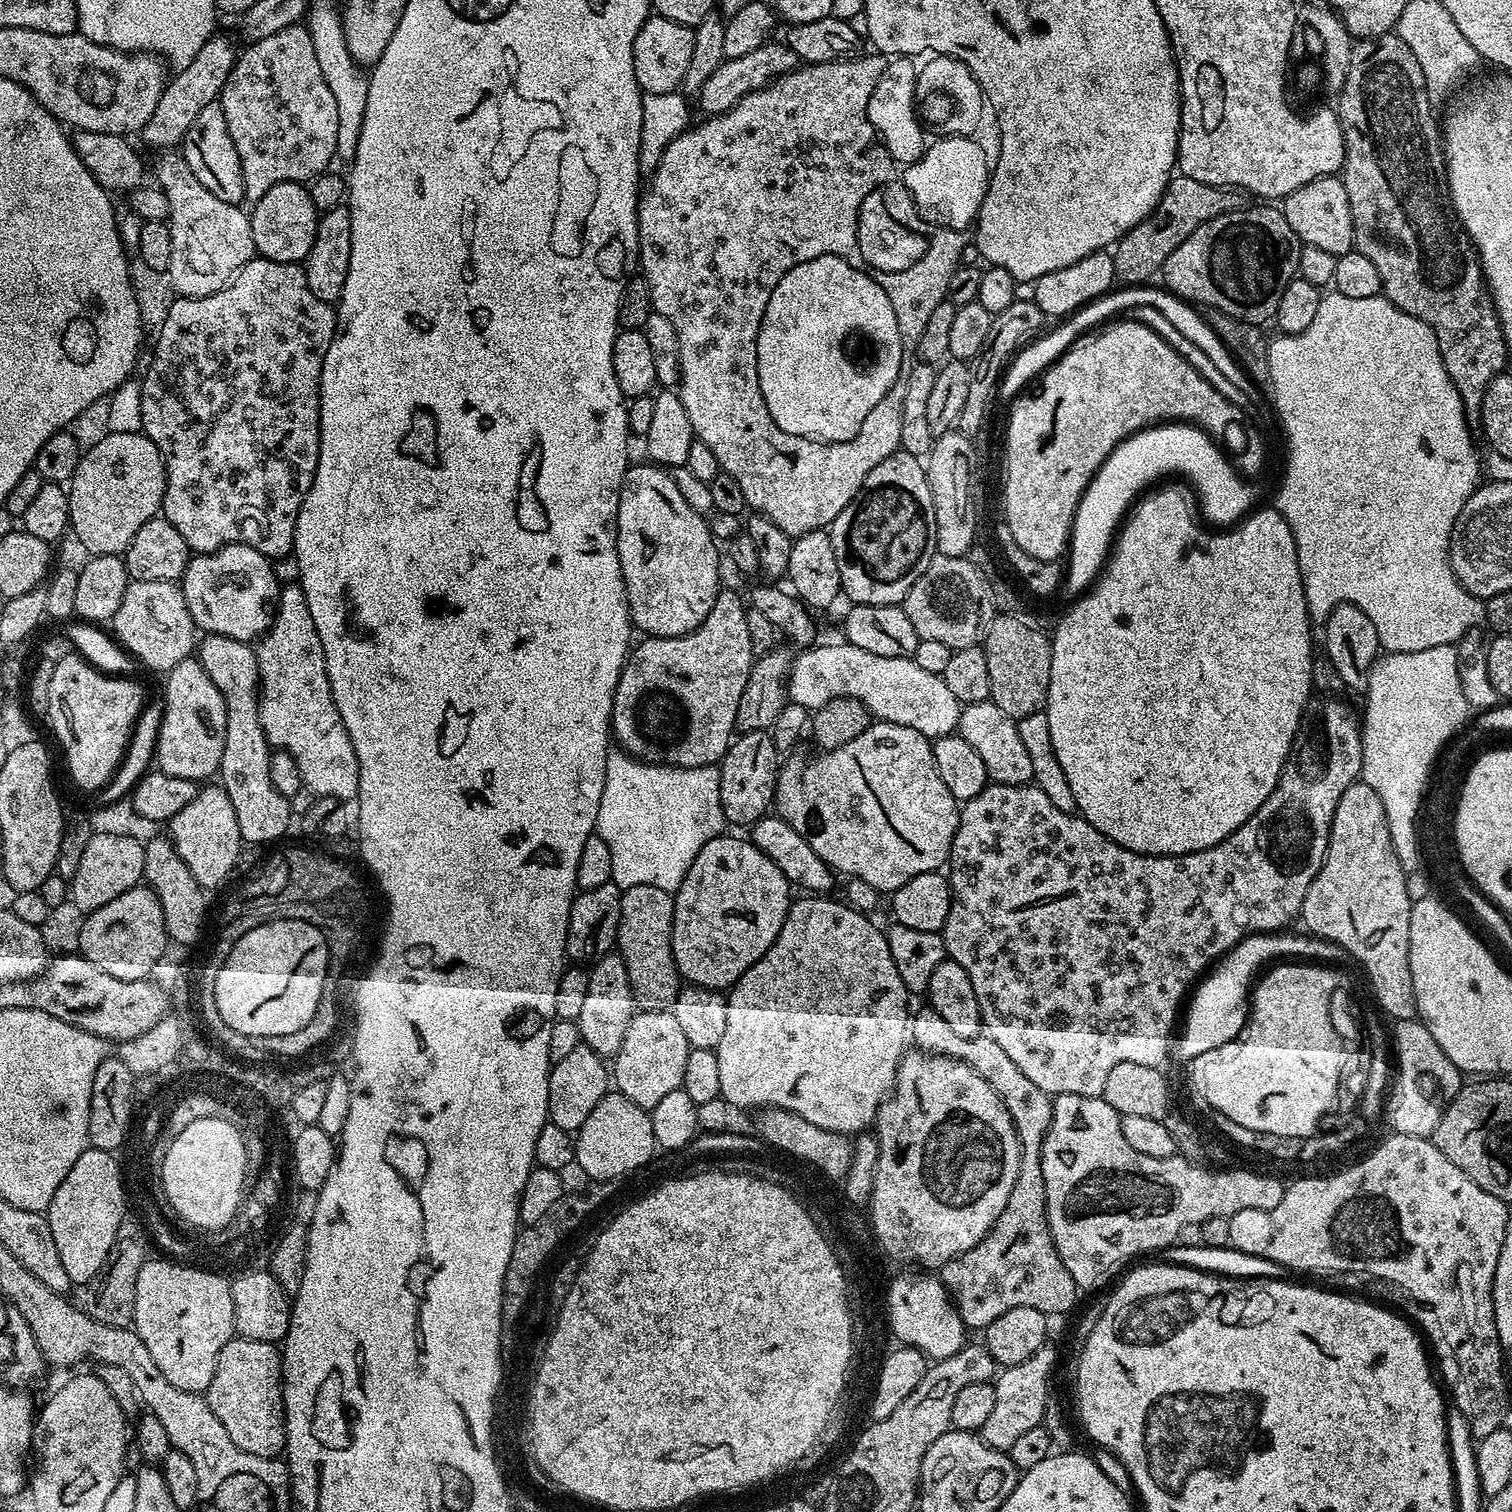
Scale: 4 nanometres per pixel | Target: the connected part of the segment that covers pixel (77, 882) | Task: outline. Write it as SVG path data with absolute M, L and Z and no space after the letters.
M97 831L82 850L82 862L70 881L70 900L81 914L89 914L106 906L108 902L139 885L144 878L144 846L132 836L119 836L116 832Z

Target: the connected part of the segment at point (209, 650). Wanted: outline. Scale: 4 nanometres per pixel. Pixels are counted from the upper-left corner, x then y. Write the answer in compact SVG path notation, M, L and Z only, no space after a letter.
M205 635L198 644L198 659L202 670L210 674L210 682L218 686L222 702L226 702L226 738L222 746L219 783L234 805L241 841L245 845L265 846L287 834L288 823L294 820L294 815L289 797L278 794L278 790L274 790L274 782L270 782L272 752L260 721L260 662L257 649L247 640Z

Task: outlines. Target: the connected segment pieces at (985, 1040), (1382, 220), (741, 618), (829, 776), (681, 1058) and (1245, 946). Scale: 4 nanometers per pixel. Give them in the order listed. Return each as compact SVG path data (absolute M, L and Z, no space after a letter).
M924 1006L921 1012L913 1011L910 1016L910 1040L921 1052L927 1052L929 1056L949 1056L955 1060L966 1062L1002 1098L1006 1110L1016 1127L1016 1133L1020 1139L1020 1169L1018 1178L1014 1182L1014 1190L1010 1190L1010 1202L1006 1202L1006 1210L994 1222L994 1226L988 1231L978 1243L968 1252L963 1252L960 1256L954 1257L950 1262L946 1262L944 1267L939 1269L938 1279L944 1284L945 1290L951 1297L953 1304L956 1305L961 1322L965 1329L983 1330L987 1328L994 1318L998 1318L1006 1310L1014 1310L1022 1306L1030 1306L1030 1310L1038 1310L1045 1314L1052 1312L1068 1312L1076 1304L1078 1289L1074 1278L1070 1278L1070 1270L1062 1266L1062 1258L1058 1258L1058 1250L1052 1241L1052 1235L1048 1229L1048 1207L1046 1206L1046 1178L1042 1178L1042 1158L1040 1151L1044 1145L1044 1139L1048 1133L1048 1127L1052 1121L1052 1102L1053 1097L1048 1093L1038 1090L1026 1074L1022 1074L1013 1060L1007 1056L1006 1050L994 1042L994 1038L985 1035L983 1038L967 1040L959 1034L954 1034L950 1026L942 1019L942 1014L938 1014L931 1006Z
M1395 34L1357 39L1352 46L1350 70L1338 103L1344 135L1342 179L1346 186L1346 198L1350 198L1355 251L1366 254L1366 258L1378 266L1382 292L1389 302L1435 330L1442 362L1460 391L1465 409L1472 414L1479 413L1484 388L1490 386L1490 378L1505 371L1507 364L1504 363L1510 356L1510 350L1504 341L1496 308L1484 285L1484 274L1475 247L1467 246L1460 252L1462 236L1454 227L1457 218L1452 211L1452 200L1448 197L1442 130L1437 117L1436 120L1432 117L1434 104L1426 90L1422 66L1418 66L1418 58L1414 58L1410 46L1406 46L1406 42Z
M722 590L716 596L714 606L710 614L692 632L687 632L681 636L650 636L641 639L641 644L631 649L628 659L624 661L624 669L620 672L620 677L616 683L616 693L612 703L612 727L611 735L614 737L621 749L630 756L635 756L638 760L644 760L647 764L671 764L673 768L706 768L719 765L720 759L726 754L728 745L734 739L734 729L736 726L736 714L738 702L742 698L742 690L746 690L748 679L752 673L754 663L754 653L750 646L750 626L748 625L748 613L746 611L745 597L739 596L736 592Z
M883 722L869 723L868 729L858 738L846 742L844 746L838 746L829 752L821 751L820 756L792 756L788 761L779 765L774 783L774 812L781 816L810 846L814 846L814 854L822 858L832 869L833 873L844 875L844 878L861 880L866 882L866 886L873 888L878 894L891 894L906 886L910 878L918 878L918 874L935 872L943 869L948 863L948 855L954 842L954 834L960 825L961 805L946 790L946 785L942 783L942 778L938 778L938 770L934 766L934 754L932 753L932 740L929 737L918 734L918 730L910 730L910 726L898 726L897 724L885 724Z
M675 1011L641 1012L626 1026L626 1038L614 1058L614 1088L630 1102L651 1110L674 1090L682 1087L686 1074L686 1054L690 1045Z
M1260 934L1255 938L1240 941L1195 985L1190 996L1190 1003L1187 1005L1187 1008L1189 1007L1188 1017L1185 1020L1183 1017L1182 1020L1184 1033L1181 1036L1179 1033L1178 1036L1180 1056L1184 1059L1184 1062L1190 1062L1198 1054L1206 1054L1206 1050L1214 1050L1218 1046L1230 1042L1239 1032L1244 1031L1246 1021L1250 1015L1250 989L1254 984L1252 975L1259 970L1260 963L1267 956L1284 956L1280 958L1288 958L1291 957L1288 955L1292 951L1296 951L1305 952L1308 955L1305 957L1316 962L1332 962L1328 960L1334 959L1336 955L1341 955L1342 952L1340 945L1332 944L1328 940L1319 938L1295 940L1292 936L1280 935L1284 934Z

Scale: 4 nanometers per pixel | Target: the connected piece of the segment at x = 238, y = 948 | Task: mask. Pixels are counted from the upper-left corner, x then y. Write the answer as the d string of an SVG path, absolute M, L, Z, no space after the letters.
M264 920L234 942L222 964L224 968L215 969L212 985L218 1012L225 1024L239 1034L253 1038L291 1034L306 1026L318 1010L330 967L328 937L318 926L305 920Z

